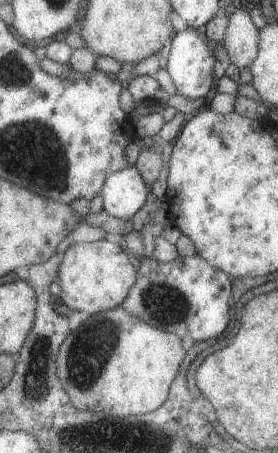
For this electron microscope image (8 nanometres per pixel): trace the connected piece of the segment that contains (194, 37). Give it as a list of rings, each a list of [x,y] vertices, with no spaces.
[[[187,27],[177,31],[171,37],[171,42],[166,49],[166,70],[176,89],[176,93],[190,99],[209,97],[213,91],[212,65],[216,59],[212,56],[212,50],[207,44],[205,35],[201,30]]]

